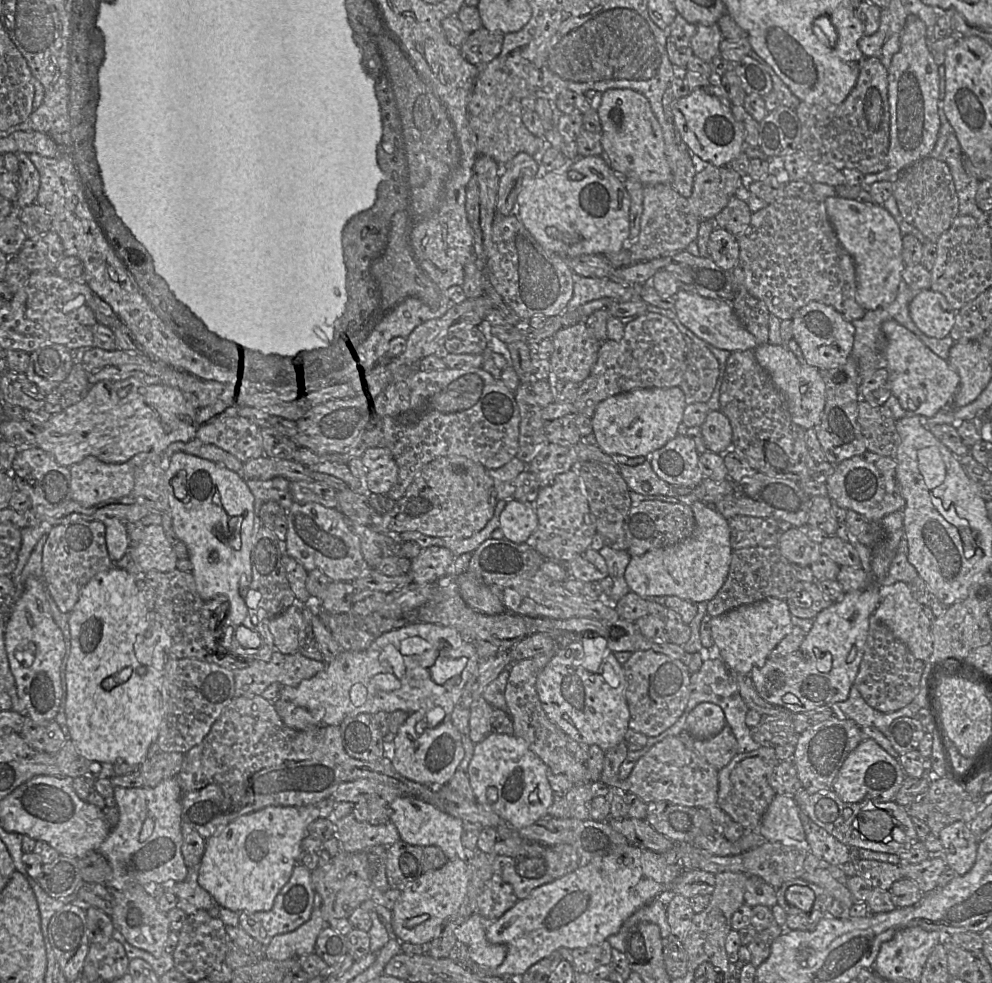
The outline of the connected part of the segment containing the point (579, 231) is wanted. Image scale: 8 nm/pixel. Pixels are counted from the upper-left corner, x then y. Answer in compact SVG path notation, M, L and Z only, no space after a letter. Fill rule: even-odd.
M581 156L568 159L560 169L541 177L524 178L517 196L515 213L542 247L562 257L618 253L628 243L630 196L623 184L623 179L611 169L604 156Z

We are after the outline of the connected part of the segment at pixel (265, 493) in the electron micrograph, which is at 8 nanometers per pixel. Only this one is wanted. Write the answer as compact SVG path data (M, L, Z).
M283 477L269 480L246 480L255 497L255 515L260 517L260 508L267 501L279 503L287 512L294 503L290 493L291 482Z

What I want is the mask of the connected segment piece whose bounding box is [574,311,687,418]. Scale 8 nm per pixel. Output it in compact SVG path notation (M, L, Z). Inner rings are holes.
M646 312L625 324L624 336L615 341L606 339L602 342L598 358L590 375L579 385L574 406L577 413L592 418L602 401L608 397L628 392L637 388L669 388L680 386L685 371L687 346L683 334L674 322L655 312Z

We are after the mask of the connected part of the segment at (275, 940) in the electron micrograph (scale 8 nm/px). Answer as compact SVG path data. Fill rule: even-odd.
M316 892L310 919L294 931L274 936L265 947L264 957L284 961L313 953L317 937L325 926L321 896Z

